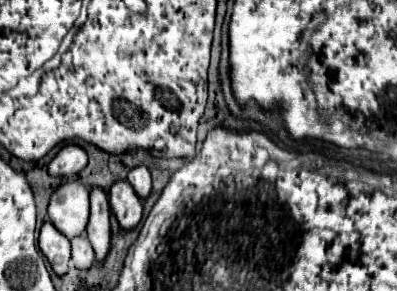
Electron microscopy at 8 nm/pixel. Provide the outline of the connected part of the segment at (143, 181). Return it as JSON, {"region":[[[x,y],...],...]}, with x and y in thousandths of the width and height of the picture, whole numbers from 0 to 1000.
{"region":[[[358,567],[358,574],[338,574],[338,581],[327,581],[327,595],[322,595],[322,622],[332,629],[338,656],[343,656],[358,684],[373,677],[378,649],[383,649],[383,622],[378,622],[378,588],[373,588],[373,574]]]}

